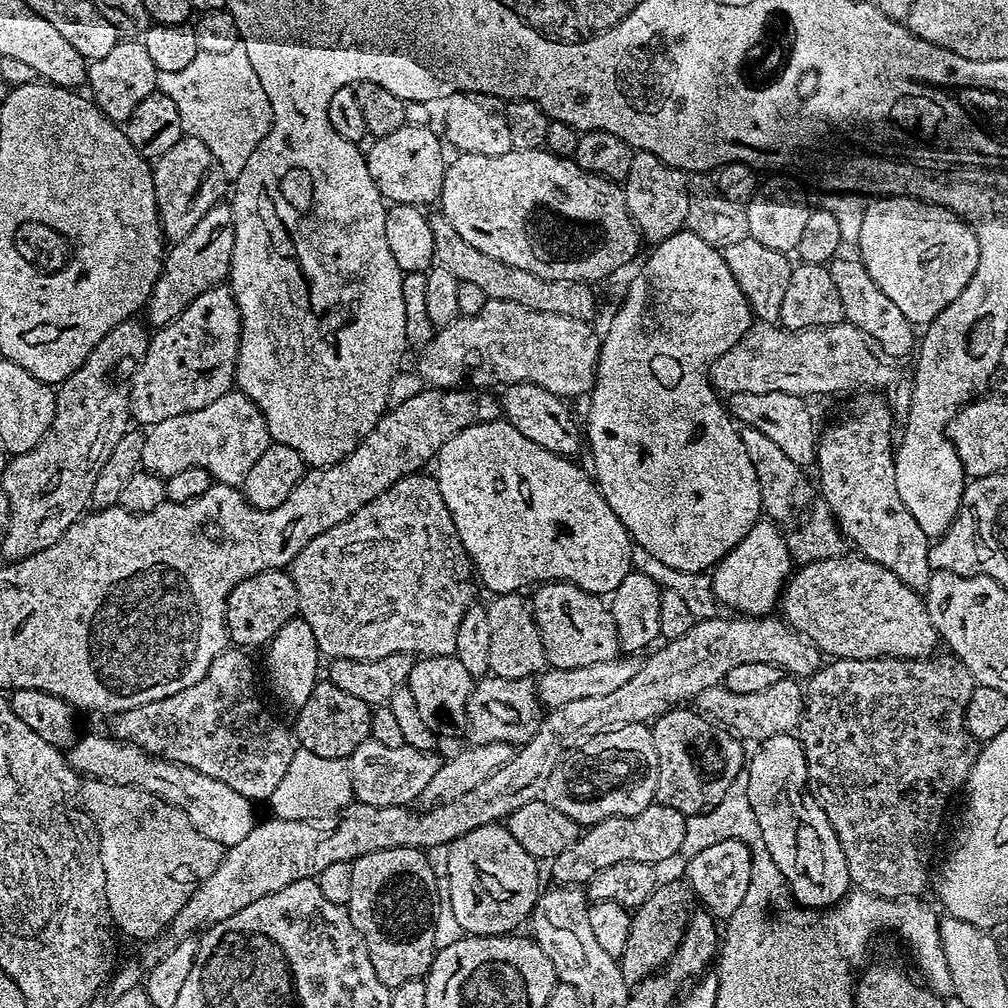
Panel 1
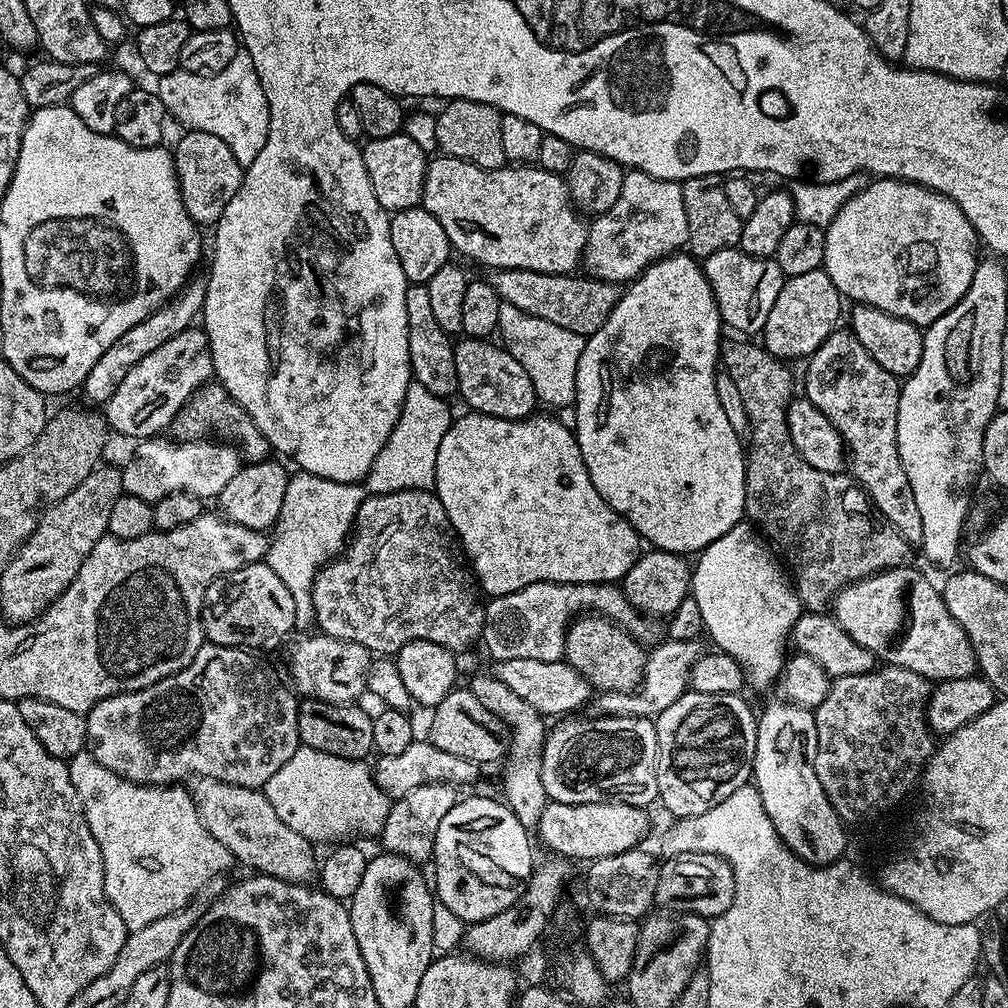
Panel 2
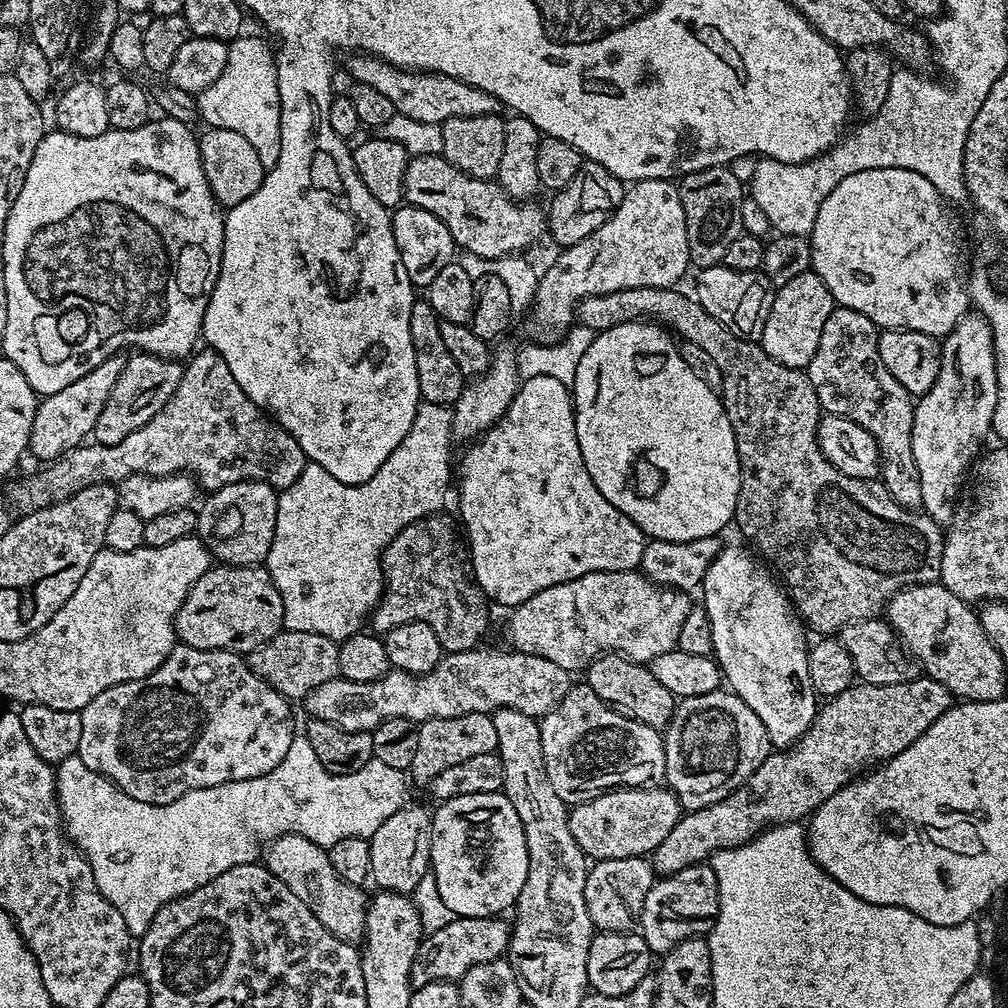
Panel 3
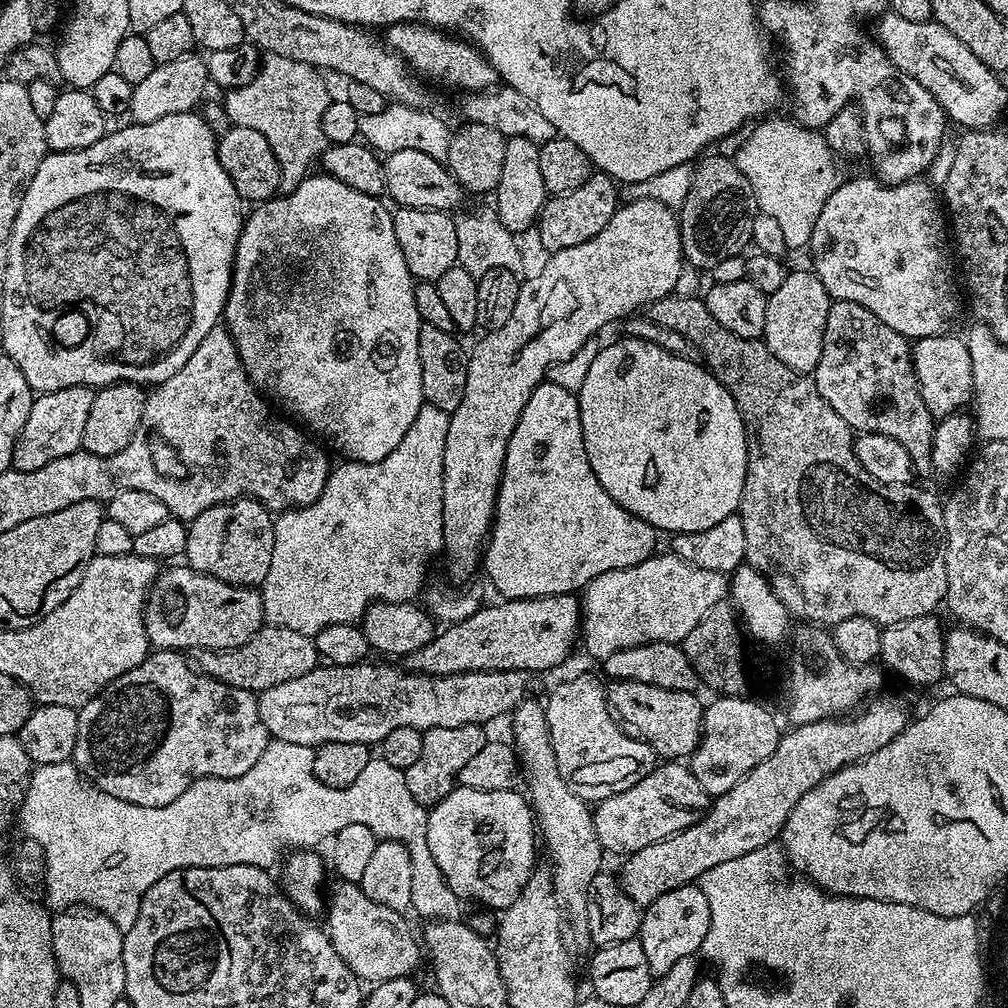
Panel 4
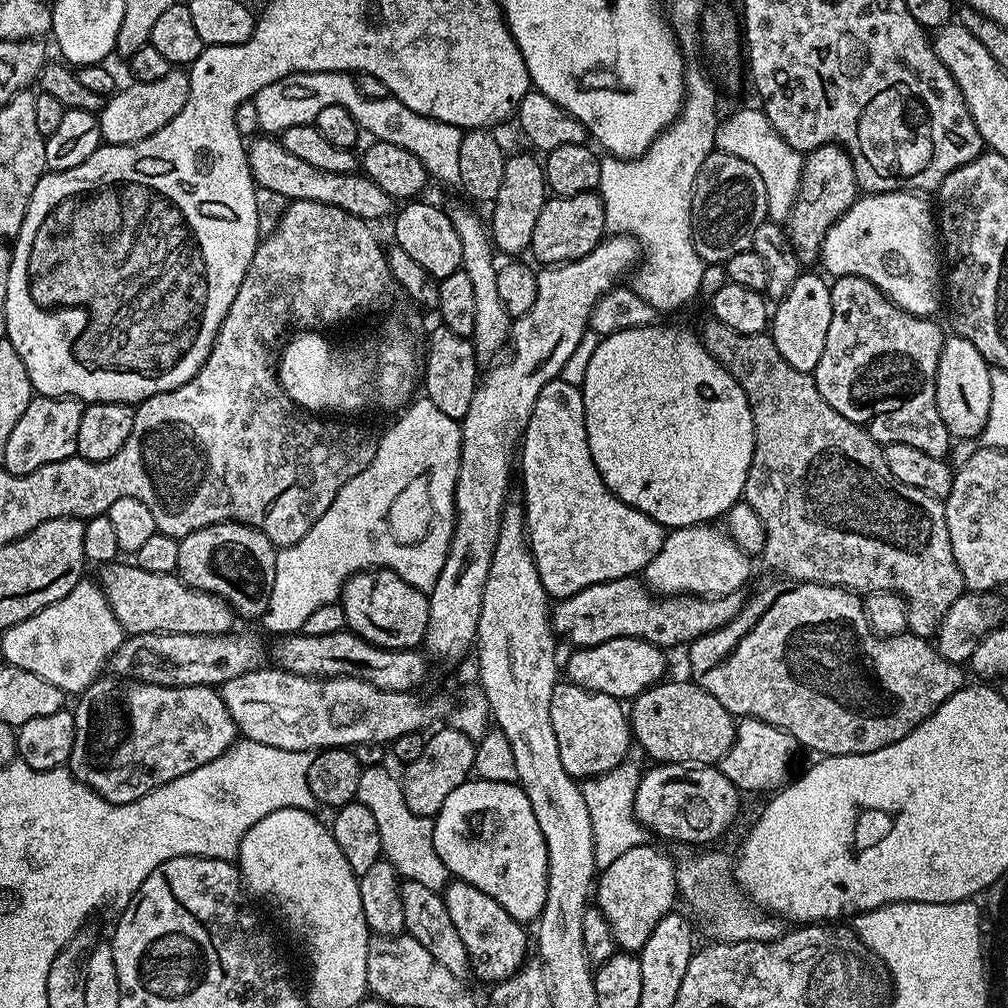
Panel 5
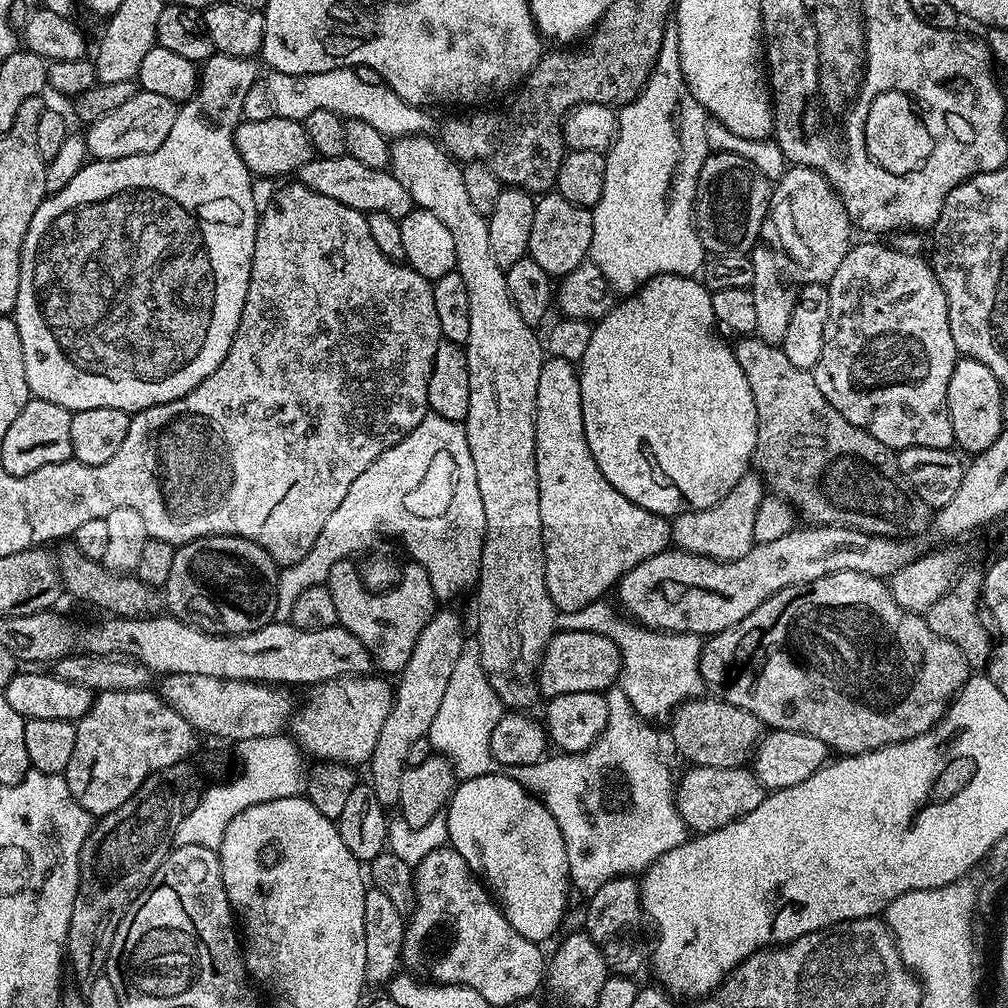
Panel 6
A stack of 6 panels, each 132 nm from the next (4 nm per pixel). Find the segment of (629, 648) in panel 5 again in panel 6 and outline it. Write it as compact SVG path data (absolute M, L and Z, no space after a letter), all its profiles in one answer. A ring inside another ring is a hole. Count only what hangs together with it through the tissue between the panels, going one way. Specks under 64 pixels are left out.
M560 630L546 646L544 658L538 669L541 697L579 692L603 692L615 685L620 678L620 651L610 638L597 632Z

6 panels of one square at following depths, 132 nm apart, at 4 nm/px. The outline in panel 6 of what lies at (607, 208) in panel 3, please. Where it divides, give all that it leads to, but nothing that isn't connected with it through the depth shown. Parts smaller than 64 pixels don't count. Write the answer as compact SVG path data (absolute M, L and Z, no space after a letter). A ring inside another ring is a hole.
M544 194L536 200L534 222L530 229L528 255L546 274L559 278L570 274L579 264L589 259L588 251L594 238L594 222L589 209L566 202L559 194Z

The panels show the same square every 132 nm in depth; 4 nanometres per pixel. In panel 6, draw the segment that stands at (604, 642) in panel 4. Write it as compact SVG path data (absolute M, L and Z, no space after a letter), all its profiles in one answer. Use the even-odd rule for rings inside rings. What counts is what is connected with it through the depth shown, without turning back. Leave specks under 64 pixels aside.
M745 474L743 478L714 506L697 512L683 512L671 521L672 544L679 551L693 552L711 560L737 560L742 554L750 554L754 538L754 518L758 506L762 506L766 485L759 475Z

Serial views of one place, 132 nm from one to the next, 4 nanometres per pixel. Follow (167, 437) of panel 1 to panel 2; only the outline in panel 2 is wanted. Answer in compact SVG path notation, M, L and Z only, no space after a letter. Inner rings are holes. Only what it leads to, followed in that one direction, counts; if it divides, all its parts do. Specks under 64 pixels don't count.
M144 438L132 452L132 457L122 464L122 486L125 496L142 498L154 502L158 498L166 498L166 494L189 492L201 498L219 497L226 482L238 474L242 466L242 457L233 445L227 442L211 444L208 438L177 442L167 438Z

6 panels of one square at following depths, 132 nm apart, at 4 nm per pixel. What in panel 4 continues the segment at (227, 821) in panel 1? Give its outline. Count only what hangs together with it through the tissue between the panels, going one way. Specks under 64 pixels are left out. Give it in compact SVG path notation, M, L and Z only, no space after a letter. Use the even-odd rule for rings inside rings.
M349 880L336 882L332 892L330 888L327 912L326 931L334 950L338 950L357 980L380 984L390 978L411 977L419 966L422 948L417 937L416 940L412 937L412 928L404 921L405 917L390 910L390 906L374 902L374 898L366 898L359 884L351 884Z

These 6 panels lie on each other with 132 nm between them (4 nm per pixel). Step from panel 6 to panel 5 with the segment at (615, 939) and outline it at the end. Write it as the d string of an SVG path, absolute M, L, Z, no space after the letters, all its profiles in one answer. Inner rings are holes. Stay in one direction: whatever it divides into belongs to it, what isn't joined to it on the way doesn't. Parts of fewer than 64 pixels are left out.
M645 842L626 851L626 854L619 855L610 866L606 866L599 873L594 884L594 904L602 910L606 922L610 922L617 949L633 954L639 953L640 948L646 946L646 938L654 934L654 926L662 922L667 912L673 911L675 904L672 903L678 900L676 867L674 860L671 860L662 849L655 848L652 842Z

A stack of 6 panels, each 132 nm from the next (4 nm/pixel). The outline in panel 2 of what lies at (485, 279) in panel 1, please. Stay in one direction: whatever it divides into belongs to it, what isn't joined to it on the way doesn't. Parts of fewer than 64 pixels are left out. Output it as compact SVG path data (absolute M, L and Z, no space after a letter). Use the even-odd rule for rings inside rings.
M517 268L493 271L490 283L503 303L518 306L518 310L534 314L534 318L546 318L546 322L554 322L554 326L562 326L562 330L570 330L585 338L603 326L625 293L619 283L597 280L587 274L555 276Z

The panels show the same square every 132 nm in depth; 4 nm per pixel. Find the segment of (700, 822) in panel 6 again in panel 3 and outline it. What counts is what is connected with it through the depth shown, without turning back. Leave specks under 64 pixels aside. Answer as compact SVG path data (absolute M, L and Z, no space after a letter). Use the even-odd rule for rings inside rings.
M667 786L617 788L581 799L569 811L568 822L574 842L593 861L610 858L647 857L674 830L682 809L678 798Z

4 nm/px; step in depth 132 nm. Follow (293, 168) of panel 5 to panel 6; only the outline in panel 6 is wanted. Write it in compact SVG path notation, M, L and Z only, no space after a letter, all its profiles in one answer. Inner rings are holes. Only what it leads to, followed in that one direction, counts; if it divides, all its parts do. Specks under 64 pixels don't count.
M347 154L338 158L316 156L300 168L298 180L310 190L326 194L326 198L334 198L365 214L381 212L400 221L406 214L410 214L414 207L406 186L402 186L402 182L398 182L398 178L393 176L391 171L362 166L362 162L350 158Z

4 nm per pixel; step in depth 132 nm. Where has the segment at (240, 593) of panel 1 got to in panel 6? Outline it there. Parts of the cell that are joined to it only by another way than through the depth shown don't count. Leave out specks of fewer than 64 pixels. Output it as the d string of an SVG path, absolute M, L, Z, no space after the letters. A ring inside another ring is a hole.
M71 542L61 543L57 548L60 549L55 549L54 552L56 566L60 569L60 579L67 595L69 592L70 595L77 596L88 604L97 604L98 607L108 611L105 613L112 616L140 618L149 611L147 608L152 604L153 589L141 580L137 580L135 575L113 574L101 561L86 558L82 550L78 550L78 546Z

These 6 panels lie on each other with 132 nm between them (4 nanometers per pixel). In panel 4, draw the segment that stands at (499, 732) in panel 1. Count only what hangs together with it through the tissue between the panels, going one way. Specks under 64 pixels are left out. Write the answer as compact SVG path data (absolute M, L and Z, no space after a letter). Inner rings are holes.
M467 724L466 726L442 726L430 728L424 732L422 738L422 755L414 766L403 769L406 778L406 787L418 803L425 806L437 804L442 798L446 798L457 787L460 771L478 750L486 742L485 729L479 724Z

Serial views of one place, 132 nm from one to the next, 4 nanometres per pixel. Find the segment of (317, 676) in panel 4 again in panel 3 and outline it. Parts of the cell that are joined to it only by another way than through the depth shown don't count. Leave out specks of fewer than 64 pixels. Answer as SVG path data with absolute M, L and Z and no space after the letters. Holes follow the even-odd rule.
M477 646L465 652L441 655L438 666L434 666L434 670L429 672L423 672L421 676L415 676L412 672L390 670L381 680L374 682L350 682L339 678L322 682L322 686L315 688L306 698L309 712L307 715L324 722L334 722L334 726L342 726L342 730L370 733L390 718L410 718L423 722L434 718L458 718L462 714L475 712L491 714L500 708L522 710L522 714L539 718L554 710L558 702L562 702L562 698L566 698L566 694L572 689L573 673L562 670L562 666L546 658L538 658L529 652L503 652L500 648L484 647Z

